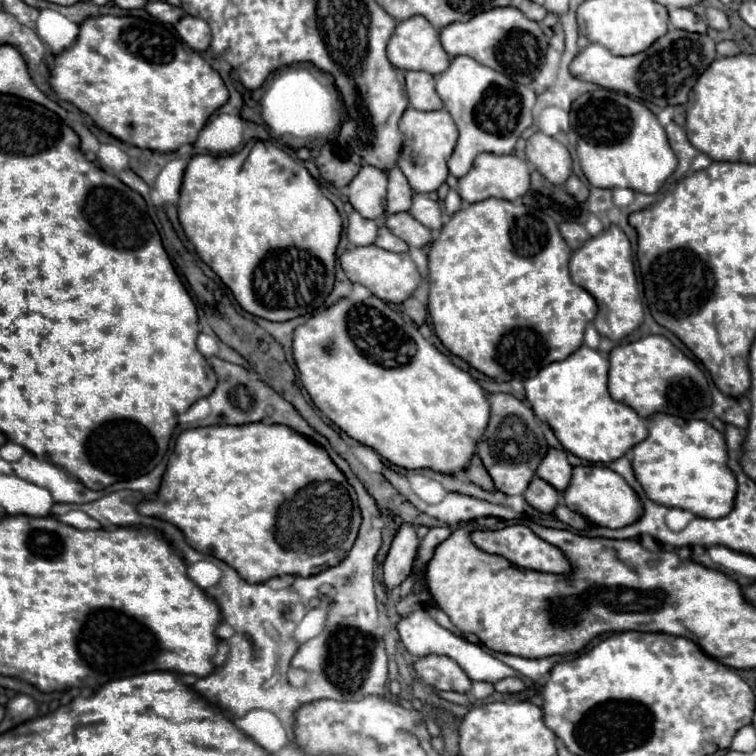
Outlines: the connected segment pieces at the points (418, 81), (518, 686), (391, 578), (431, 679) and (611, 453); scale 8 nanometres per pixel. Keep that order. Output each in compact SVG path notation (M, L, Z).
M407 71L407 93L409 103L419 111L437 111L443 109L443 101L435 91L435 79L431 73L423 71Z
M511 677L511 679L501 679L499 683L495 683L495 689L499 693L519 693L525 689L525 683L517 677Z
M403 523L395 533L387 559L383 563L385 585L389 589L393 589L395 585L401 585L407 579L407 575L413 569L417 547L419 547L419 539L417 539L415 527L409 523Z
M427 655L415 661L415 671L425 683L433 685L439 691L457 691L457 693L471 691L473 681L453 659L439 657L439 655Z
M581 345L563 361L543 367L535 377L525 381L525 395L535 415L547 423L561 445L591 463L611 463L647 437L647 421L631 407L615 403L607 391L609 359L597 349Z

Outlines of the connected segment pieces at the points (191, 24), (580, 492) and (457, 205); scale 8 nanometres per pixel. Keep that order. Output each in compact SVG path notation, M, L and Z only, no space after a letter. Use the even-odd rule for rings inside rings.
M185 15L179 19L179 23L175 25L175 31L179 33L179 37L195 51L207 51L209 49L209 41L211 41L211 31L207 27L207 23L199 17L191 17Z
M599 465L573 469L571 483L563 493L563 503L573 511L579 511L579 515L583 515L591 525L609 529L621 529L633 525L643 515L643 503L639 495L633 491L633 487L621 475L615 475L615 471Z
M449 191L449 195L447 195L447 199L445 199L445 213L447 215L453 215L455 211L459 211L461 209L461 197L459 197L459 193L457 191Z

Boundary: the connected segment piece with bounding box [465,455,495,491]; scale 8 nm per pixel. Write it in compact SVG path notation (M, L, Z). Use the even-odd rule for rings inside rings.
M473 455L471 463L469 463L467 471L465 471L465 477L467 477L471 483L475 483L475 485L479 485L481 489L485 489L485 491L495 491L493 479L487 475L487 469L483 467L483 463L481 463L481 459L479 459L477 455Z

